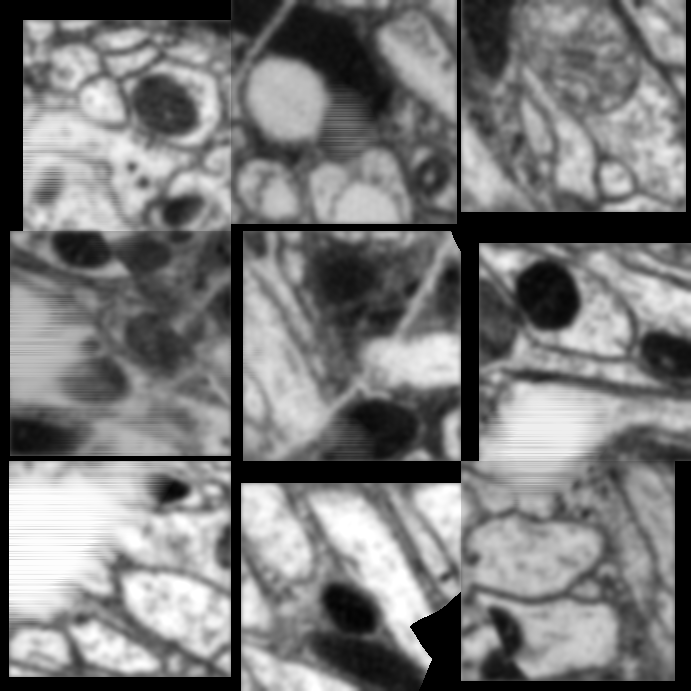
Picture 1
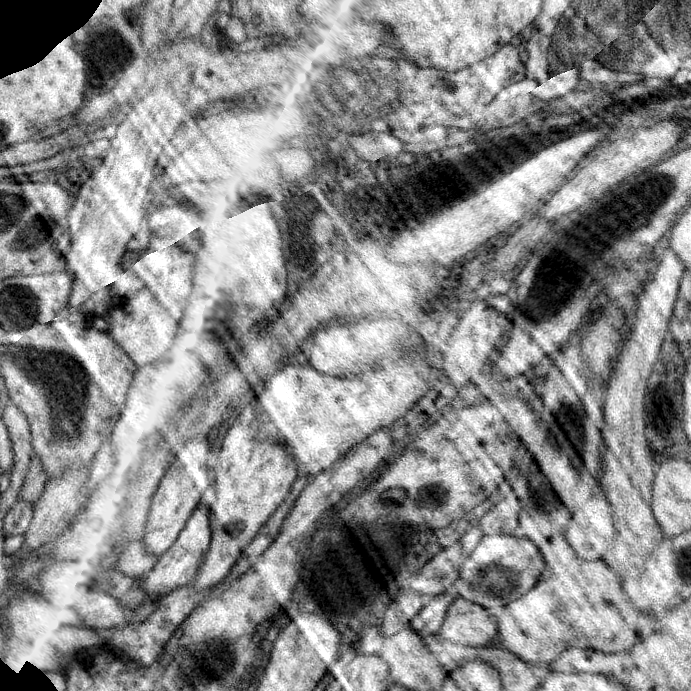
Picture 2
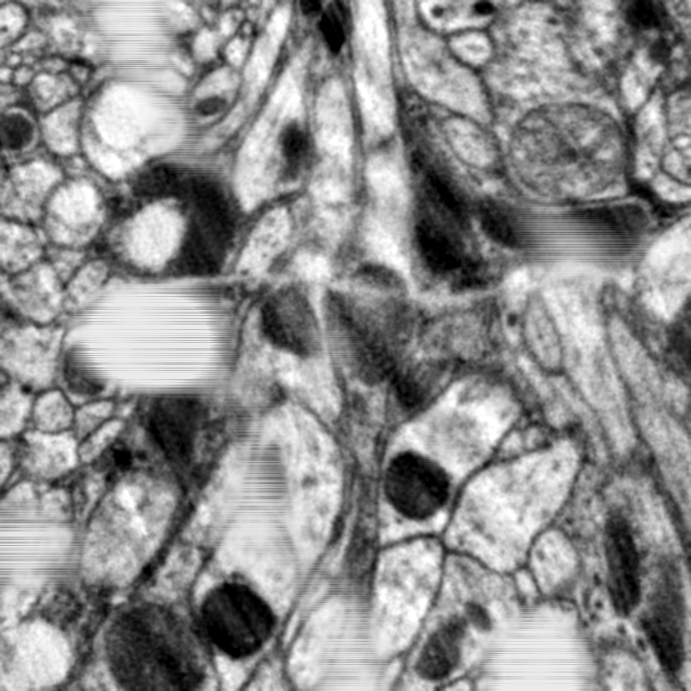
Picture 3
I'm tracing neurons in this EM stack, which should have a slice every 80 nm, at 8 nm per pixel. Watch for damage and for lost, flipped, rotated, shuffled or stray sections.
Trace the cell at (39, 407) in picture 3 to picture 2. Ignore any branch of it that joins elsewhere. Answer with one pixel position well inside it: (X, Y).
(467, 623)

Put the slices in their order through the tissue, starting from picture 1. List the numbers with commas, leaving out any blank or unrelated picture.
1, 3, 2

